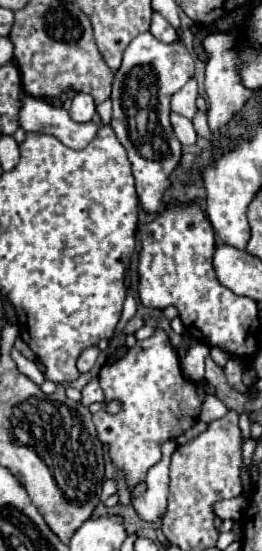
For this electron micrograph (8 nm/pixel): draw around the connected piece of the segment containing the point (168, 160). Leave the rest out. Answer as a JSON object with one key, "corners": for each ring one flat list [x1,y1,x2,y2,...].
{"corners":[[149,31,137,35,129,43,123,63,115,71,111,127,133,165,137,195,145,213,157,213,161,209,163,195,171,187,169,177,181,165,181,143,177,141,169,121,171,95,193,77,193,71,193,57,183,43,163,43]]}

